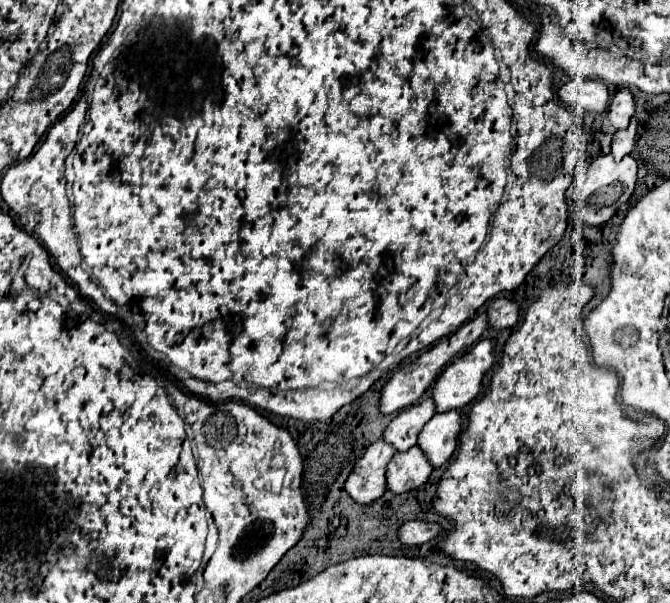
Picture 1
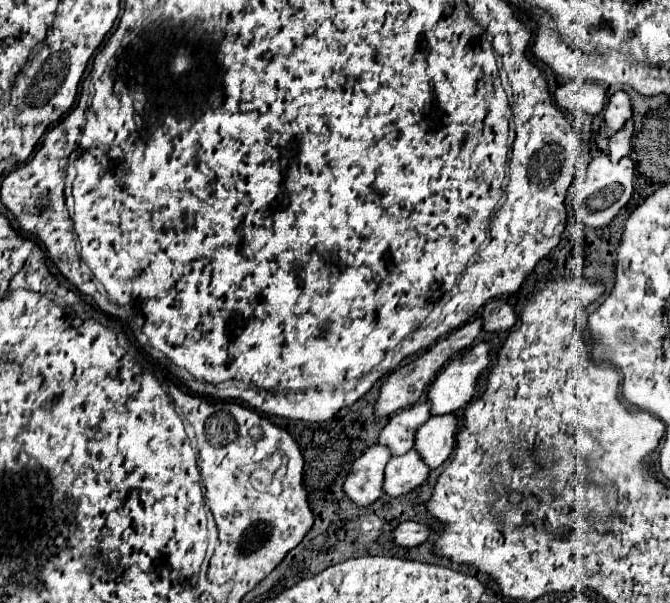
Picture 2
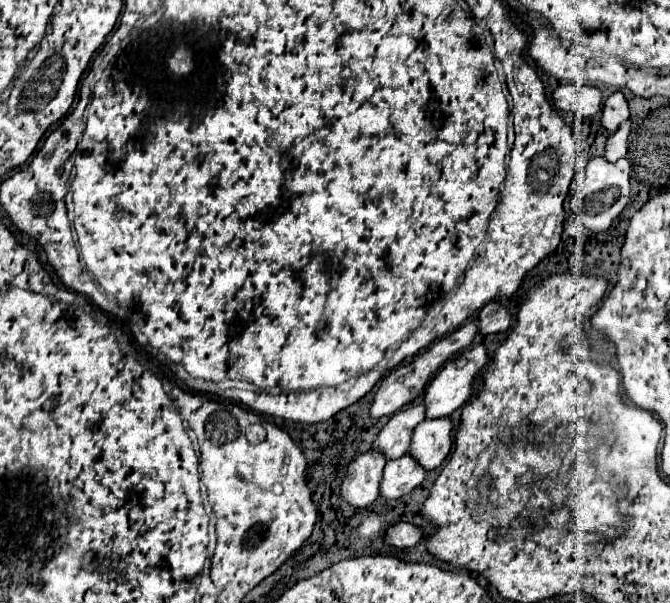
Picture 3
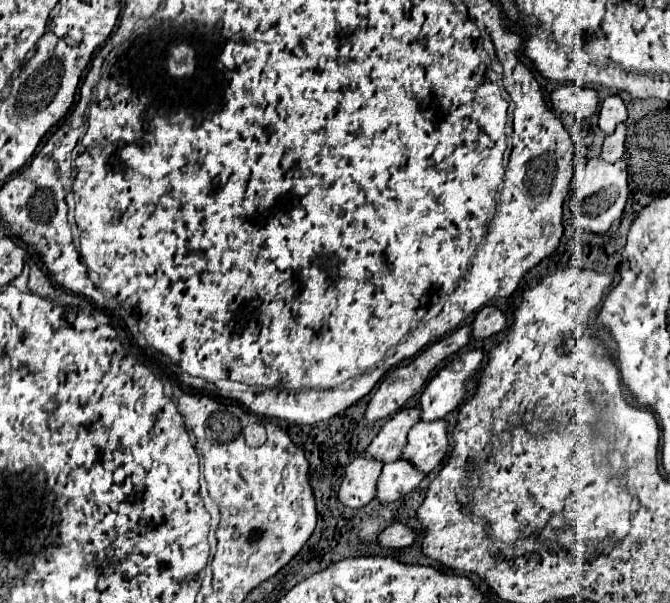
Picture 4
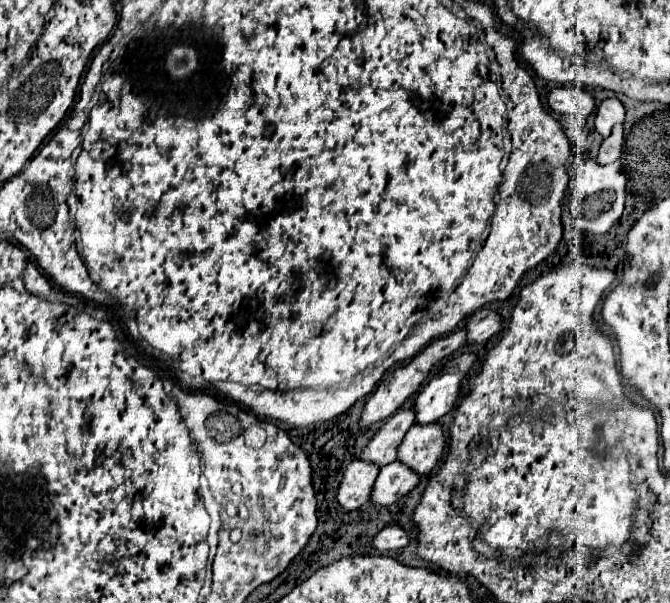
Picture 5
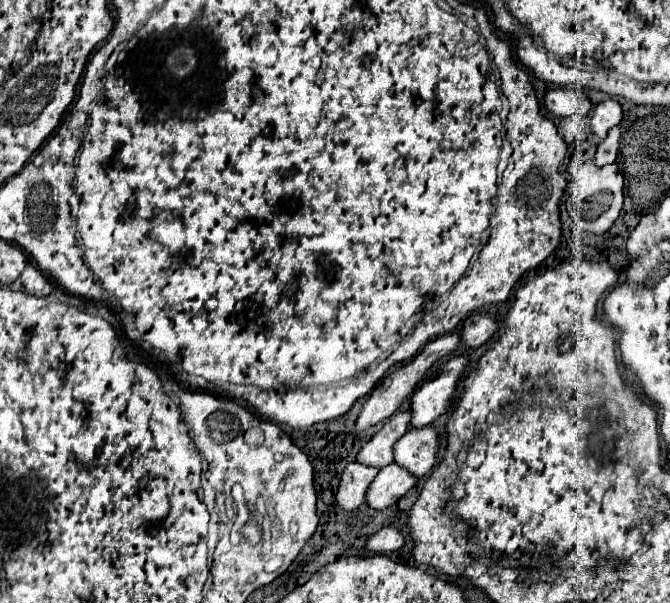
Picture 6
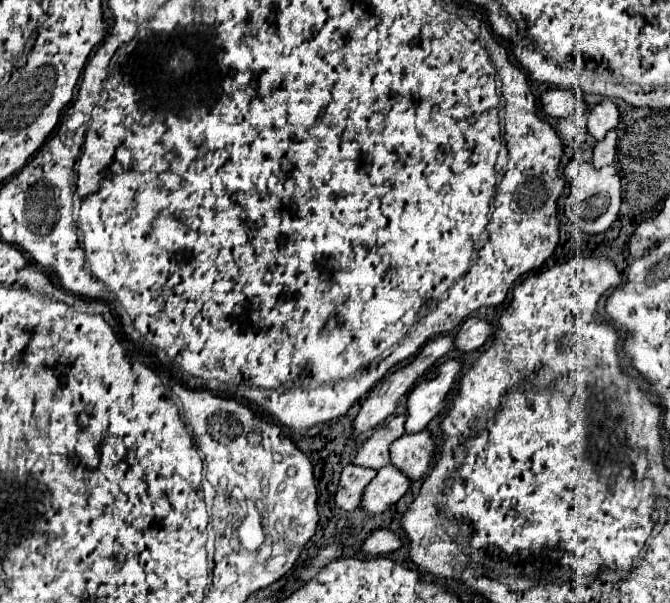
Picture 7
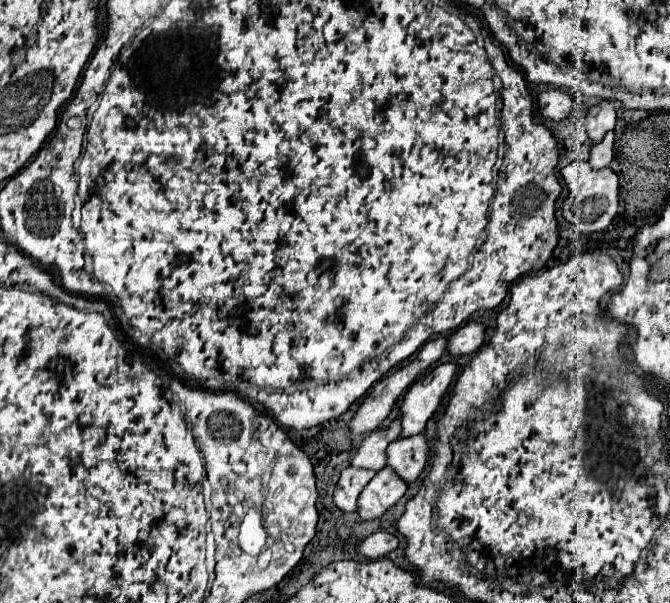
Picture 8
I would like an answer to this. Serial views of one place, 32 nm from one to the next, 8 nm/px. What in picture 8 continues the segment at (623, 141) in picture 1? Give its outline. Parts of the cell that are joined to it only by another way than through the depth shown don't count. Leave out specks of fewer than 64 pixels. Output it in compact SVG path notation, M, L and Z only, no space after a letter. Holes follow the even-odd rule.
M608 132L608 134L602 138L602 142L598 142L598 144L592 146L588 164L590 164L592 168L596 168L596 170L608 166L610 160L612 160L612 156L614 156L614 152L612 152L612 144L614 144L614 134Z

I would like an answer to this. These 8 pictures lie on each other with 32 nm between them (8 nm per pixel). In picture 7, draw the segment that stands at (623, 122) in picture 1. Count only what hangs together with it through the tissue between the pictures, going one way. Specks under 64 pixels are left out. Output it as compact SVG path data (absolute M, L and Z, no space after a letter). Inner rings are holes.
M608 98L588 112L588 132L596 140L602 140L608 130L616 128L616 124L618 124L618 108Z

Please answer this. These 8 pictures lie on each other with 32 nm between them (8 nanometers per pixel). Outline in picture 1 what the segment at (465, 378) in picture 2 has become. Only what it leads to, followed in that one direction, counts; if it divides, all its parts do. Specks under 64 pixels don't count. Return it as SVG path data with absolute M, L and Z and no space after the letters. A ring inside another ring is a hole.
M480 340L474 344L466 354L450 362L444 372L438 376L438 380L432 386L432 400L436 406L436 412L448 412L448 410L460 410L466 404L470 404L482 388L482 378L484 374L492 368L494 364L494 344L490 340Z

